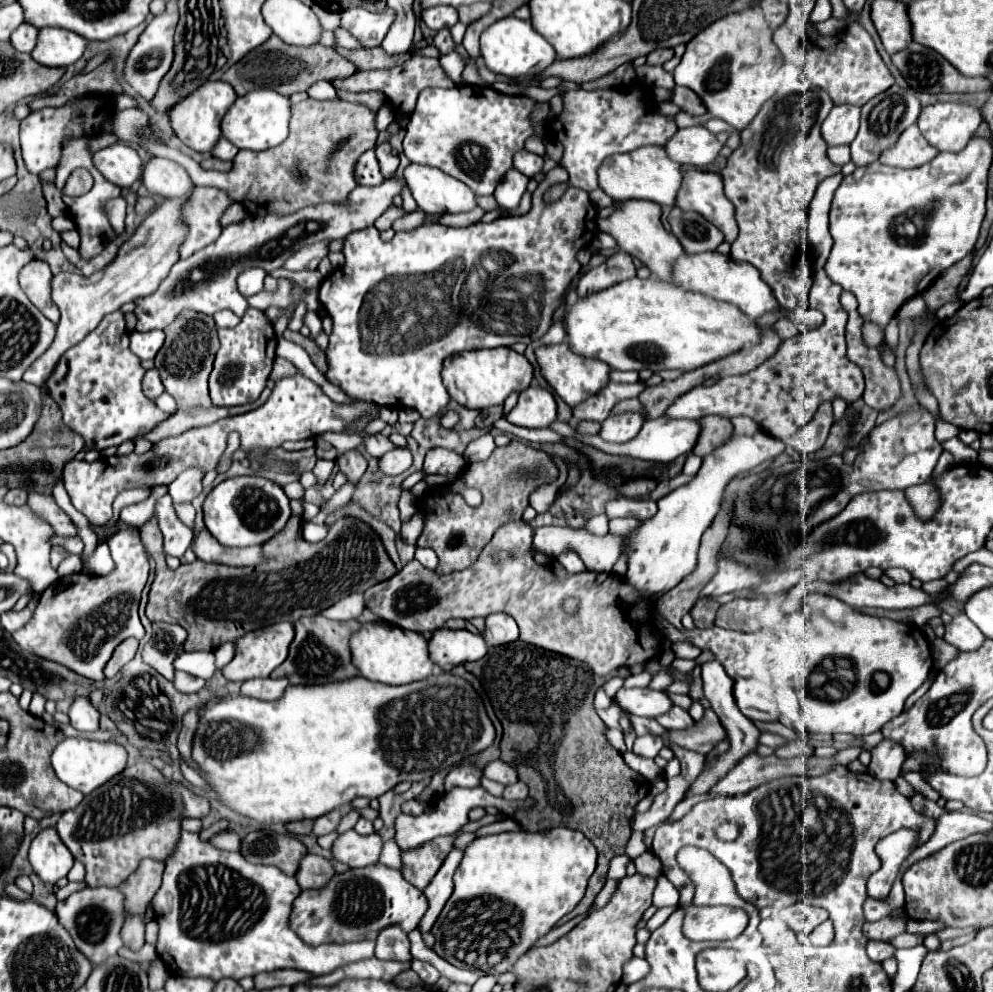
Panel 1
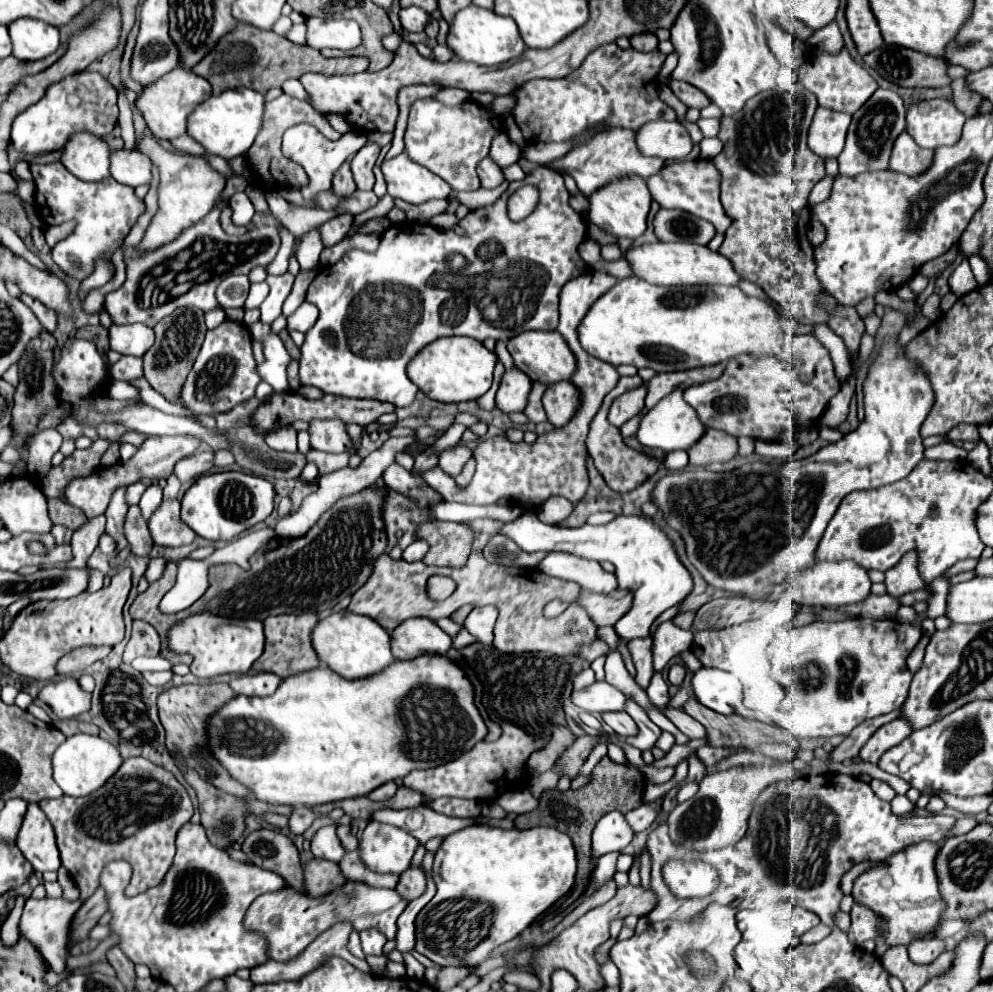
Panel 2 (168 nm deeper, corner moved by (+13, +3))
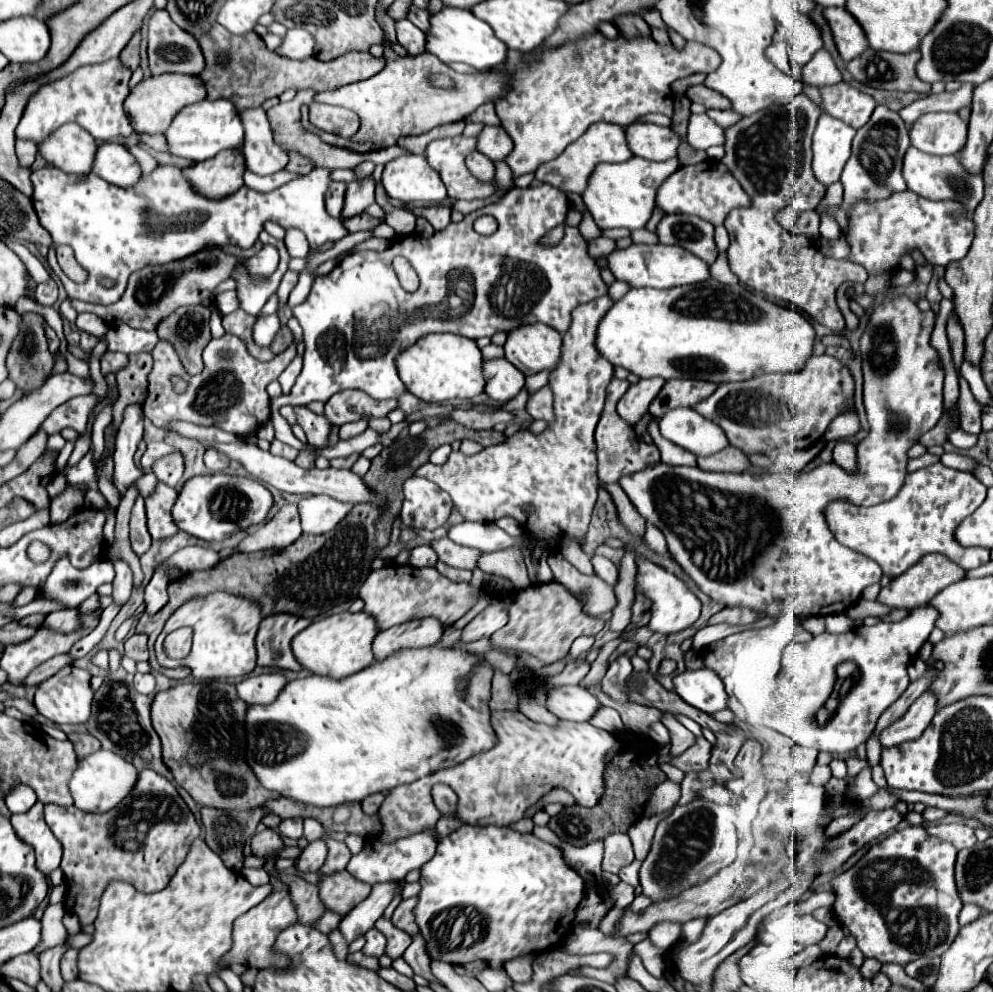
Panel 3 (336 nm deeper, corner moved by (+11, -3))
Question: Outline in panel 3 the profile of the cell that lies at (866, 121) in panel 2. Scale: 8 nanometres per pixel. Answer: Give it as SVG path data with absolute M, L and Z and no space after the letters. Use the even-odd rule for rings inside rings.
M879 104L875 112L871 114L871 120L863 128L859 128L853 138L851 158L847 160L843 174L841 174L841 184L845 188L843 206L849 206L861 198L879 200L895 192L907 190L905 180L901 176L901 164L903 164L903 156L909 144L911 144L909 130L907 130L907 124L903 124L903 118L889 106Z

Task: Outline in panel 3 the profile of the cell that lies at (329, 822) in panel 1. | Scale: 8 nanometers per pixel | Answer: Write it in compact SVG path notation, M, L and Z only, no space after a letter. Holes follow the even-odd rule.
M287 818L279 824L279 832L287 838L299 840L303 836L303 820L301 818Z

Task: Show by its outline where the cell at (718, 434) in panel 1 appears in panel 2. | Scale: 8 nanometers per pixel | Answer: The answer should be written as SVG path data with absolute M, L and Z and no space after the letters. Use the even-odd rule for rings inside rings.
M709 428L705 436L687 450L691 466L709 466L713 462L727 462L737 456L737 438L723 430Z

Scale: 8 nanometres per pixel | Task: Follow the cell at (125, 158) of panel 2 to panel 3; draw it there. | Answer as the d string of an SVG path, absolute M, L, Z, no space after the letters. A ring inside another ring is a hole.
M105 142L97 148L93 174L107 180L113 186L129 188L141 178L141 168L135 156L119 144L119 142Z

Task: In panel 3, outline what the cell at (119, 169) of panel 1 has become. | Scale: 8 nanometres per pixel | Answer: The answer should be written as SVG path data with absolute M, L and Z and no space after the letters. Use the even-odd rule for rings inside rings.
M65 124L39 146L47 162L67 174L89 174L93 170L97 142L79 124Z

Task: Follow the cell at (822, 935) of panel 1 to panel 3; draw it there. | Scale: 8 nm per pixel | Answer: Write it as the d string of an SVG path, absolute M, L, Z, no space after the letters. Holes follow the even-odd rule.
M831 926L829 930L827 930L827 934L825 934L825 938L817 944L819 948L821 948L821 952L823 954L833 954L835 952L835 948L839 946L839 942L843 940L843 928L841 926Z

